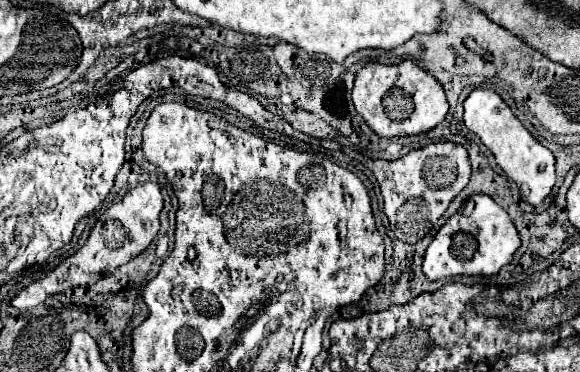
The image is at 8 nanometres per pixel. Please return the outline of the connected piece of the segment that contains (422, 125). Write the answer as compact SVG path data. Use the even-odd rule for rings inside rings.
M406 60L396 66L366 64L354 80L352 100L356 112L378 136L406 136L428 132L438 126L450 110L442 84L428 72L424 72L416 62Z

